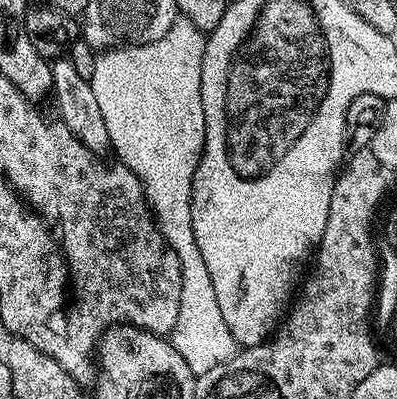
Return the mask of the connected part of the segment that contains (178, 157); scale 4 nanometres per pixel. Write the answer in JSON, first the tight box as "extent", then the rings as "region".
{"extent":[90,18,237,377],"region":[[[177,18],[169,26],[169,34],[157,38],[157,42],[100,51],[90,81],[109,130],[110,151],[116,152],[118,163],[133,170],[143,183],[161,234],[181,262],[181,306],[169,339],[196,377],[229,362],[237,351],[233,334],[229,334],[229,326],[221,318],[221,306],[217,306],[217,294],[213,294],[213,278],[209,278],[193,234],[193,174],[205,146],[201,62],[206,45],[203,31],[193,22]]]}

